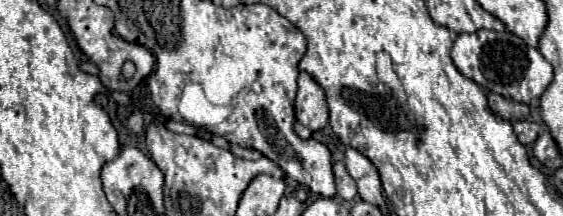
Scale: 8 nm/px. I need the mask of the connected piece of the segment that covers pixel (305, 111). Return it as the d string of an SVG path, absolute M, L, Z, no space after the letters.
M299 72L299 90L295 98L295 118L311 132L325 128L329 122L329 108L323 88L307 74Z

